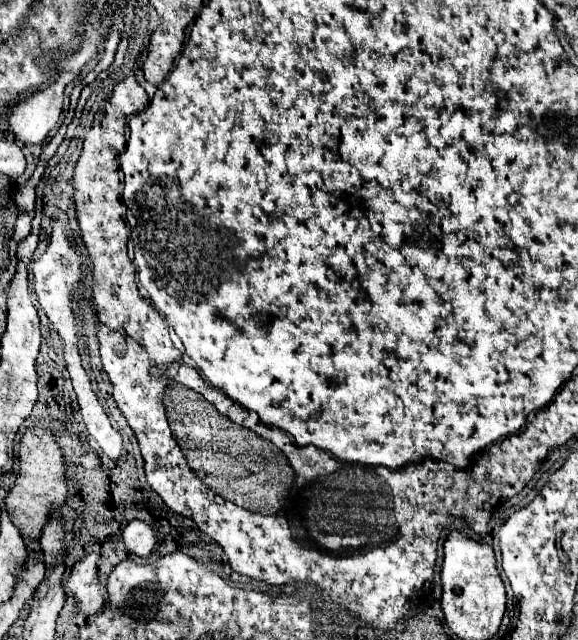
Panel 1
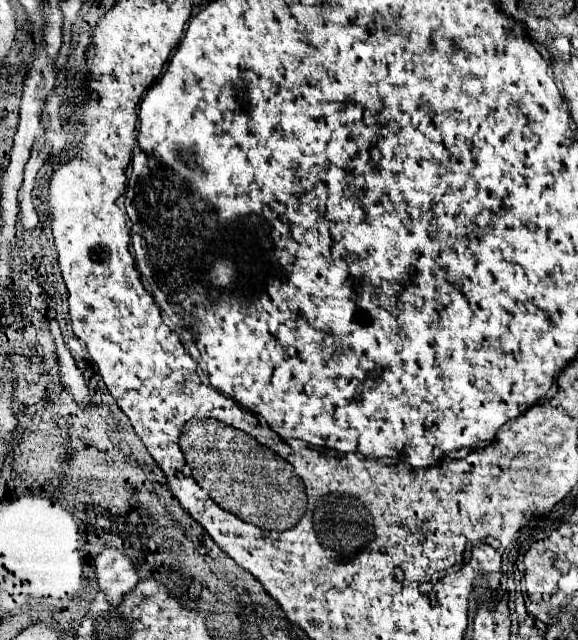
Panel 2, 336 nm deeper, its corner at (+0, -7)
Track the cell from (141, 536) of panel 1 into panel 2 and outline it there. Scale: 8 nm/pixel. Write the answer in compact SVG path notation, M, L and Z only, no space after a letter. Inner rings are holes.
M106 548L96 562L96 580L102 592L106 592L108 602L118 606L126 594L130 594L140 582L134 562L116 548Z

